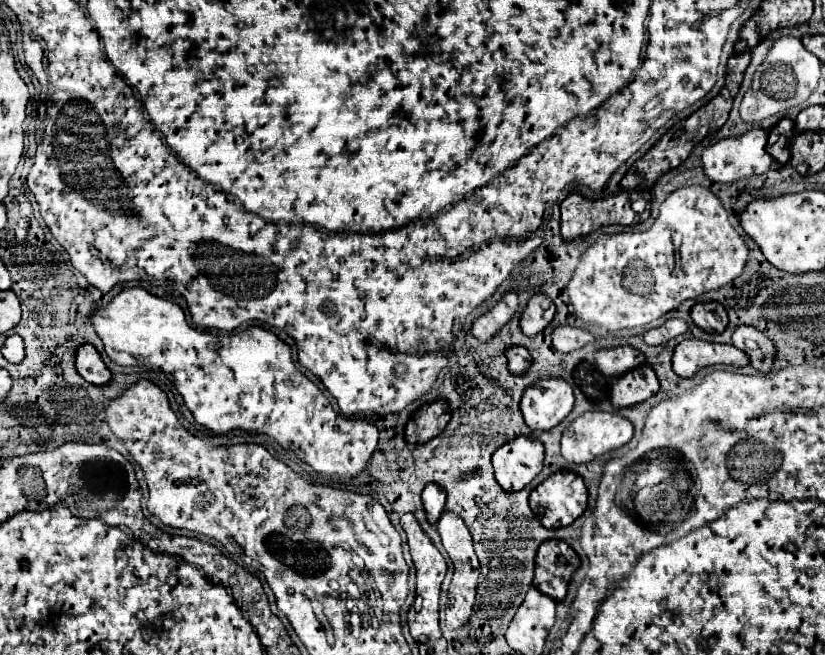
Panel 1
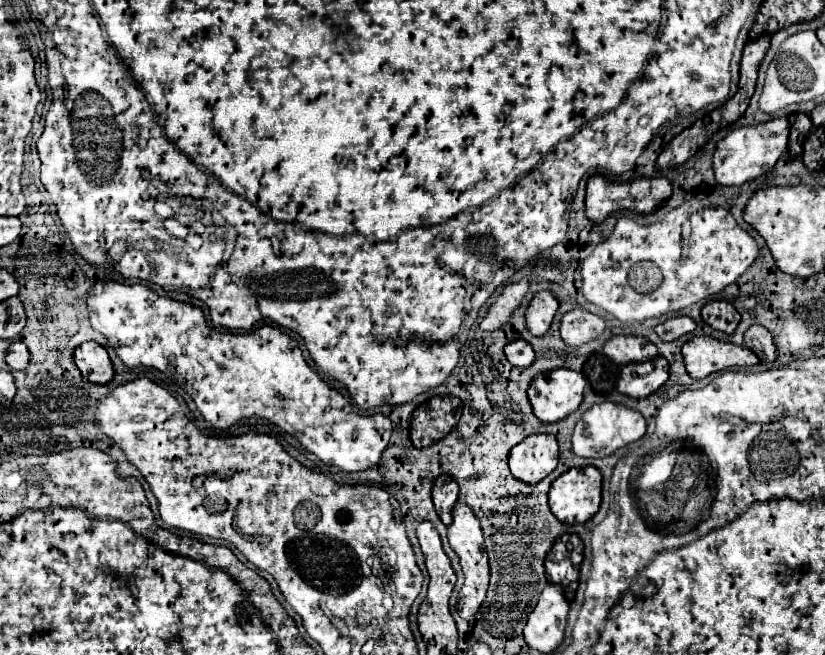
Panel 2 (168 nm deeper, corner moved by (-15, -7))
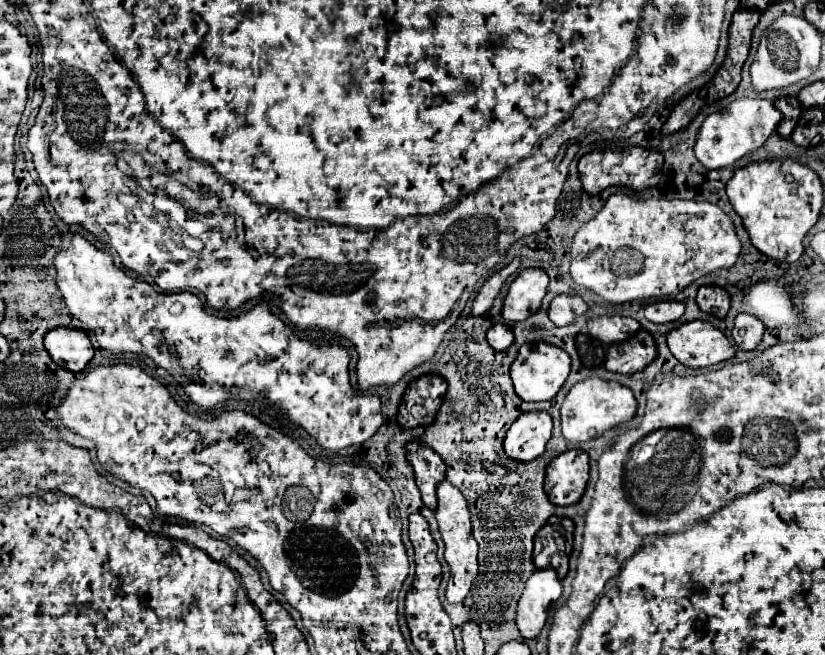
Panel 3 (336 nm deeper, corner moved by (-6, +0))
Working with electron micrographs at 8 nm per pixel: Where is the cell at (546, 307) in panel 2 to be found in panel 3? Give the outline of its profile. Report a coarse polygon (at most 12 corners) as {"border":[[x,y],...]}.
{"border":[[523,269],[503,301],[505,321],[523,321],[545,297],[543,269]]}

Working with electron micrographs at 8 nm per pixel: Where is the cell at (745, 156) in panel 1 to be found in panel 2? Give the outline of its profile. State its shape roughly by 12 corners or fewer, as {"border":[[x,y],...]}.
{"border":[[786,118],[746,126],[716,144],[716,180],[742,186],[786,152]]}

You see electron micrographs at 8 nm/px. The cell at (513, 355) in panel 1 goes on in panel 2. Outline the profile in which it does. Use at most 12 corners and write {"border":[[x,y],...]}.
{"border":[[516,340],[504,354],[516,368],[528,368],[536,354],[526,340]]}

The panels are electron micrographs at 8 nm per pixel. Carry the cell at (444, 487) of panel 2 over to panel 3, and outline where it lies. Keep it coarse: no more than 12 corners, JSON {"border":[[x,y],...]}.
{"border":[[419,439],[407,441],[407,461],[425,507],[437,509],[435,487],[445,463]]}

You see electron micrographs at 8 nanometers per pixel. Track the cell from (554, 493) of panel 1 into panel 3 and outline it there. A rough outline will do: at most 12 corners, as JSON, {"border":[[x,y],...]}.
{"border":[[581,449],[545,469],[545,493],[555,505],[575,505],[589,479]]}

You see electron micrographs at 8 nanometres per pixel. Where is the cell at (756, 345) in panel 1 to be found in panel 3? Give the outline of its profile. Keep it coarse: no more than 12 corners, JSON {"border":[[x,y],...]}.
{"border":[[737,315],[733,341],[751,351],[765,333],[763,321],[753,315]]}

